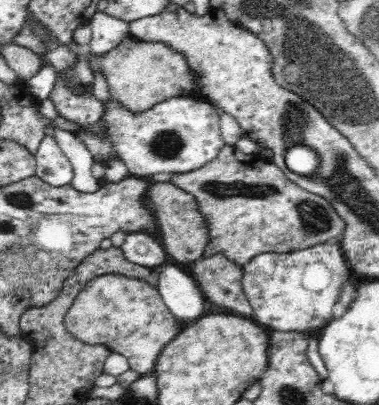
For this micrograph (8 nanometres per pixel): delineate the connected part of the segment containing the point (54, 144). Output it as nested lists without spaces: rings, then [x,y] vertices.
[[[44,134],[34,158],[36,158],[36,176],[48,182],[50,186],[68,186],[72,182],[74,166],[60,148],[56,138]]]

